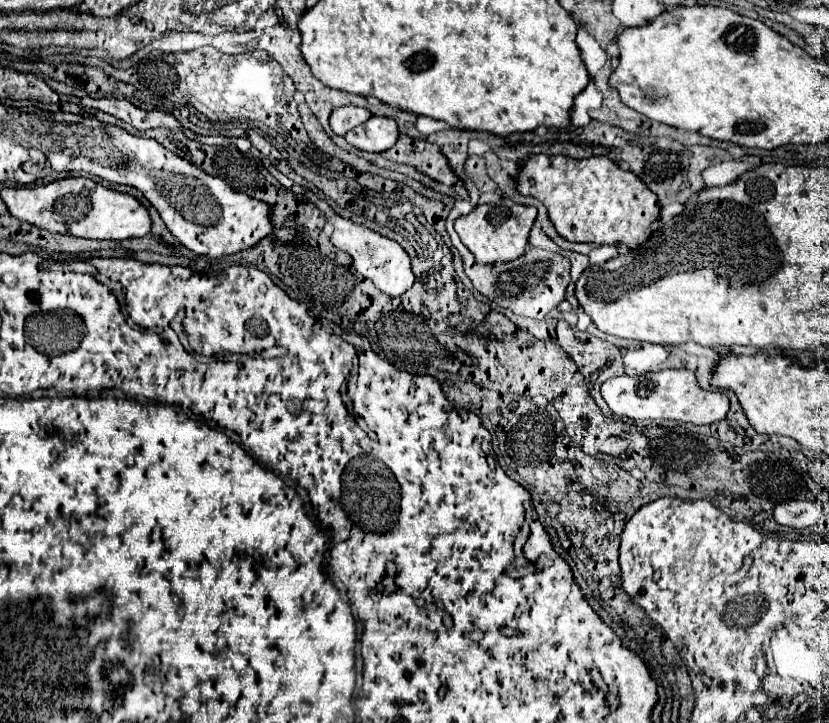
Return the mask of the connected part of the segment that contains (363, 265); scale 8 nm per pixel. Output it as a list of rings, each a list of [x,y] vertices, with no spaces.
[[[326,204],[326,220],[332,222],[332,226],[334,226],[334,238],[330,238],[332,244],[338,250],[342,250],[342,252],[346,252],[346,254],[352,256],[354,268],[364,278],[370,278],[378,290],[382,290],[384,294],[388,294],[392,298],[400,298],[404,292],[408,292],[414,286],[416,276],[414,276],[414,272],[410,268],[410,256],[406,254],[406,250],[398,242],[388,240],[388,238],[384,238],[384,236],[368,230],[366,226],[354,224],[352,220],[342,218],[334,210],[328,210],[328,208],[330,206]]]

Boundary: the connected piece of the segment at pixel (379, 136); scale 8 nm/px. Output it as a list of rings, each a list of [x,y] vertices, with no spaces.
[[[372,116],[368,122],[356,126],[346,136],[346,142],[364,152],[386,152],[398,140],[398,126],[392,118]]]

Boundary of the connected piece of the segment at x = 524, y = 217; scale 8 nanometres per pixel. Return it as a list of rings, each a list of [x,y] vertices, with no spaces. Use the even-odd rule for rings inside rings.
[[[502,198],[498,204],[480,204],[468,216],[460,216],[454,222],[454,228],[462,244],[474,254],[478,264],[496,264],[516,260],[524,254],[528,244],[528,232],[536,220],[534,206],[520,206],[508,198]]]

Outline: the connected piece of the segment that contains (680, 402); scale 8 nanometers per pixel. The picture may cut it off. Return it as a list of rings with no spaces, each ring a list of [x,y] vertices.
[[[686,368],[660,370],[644,376],[620,376],[602,384],[602,398],[608,408],[622,418],[654,418],[654,420],[680,420],[690,424],[714,424],[726,418],[730,404],[728,396],[720,392],[708,392],[698,386],[698,380]]]

